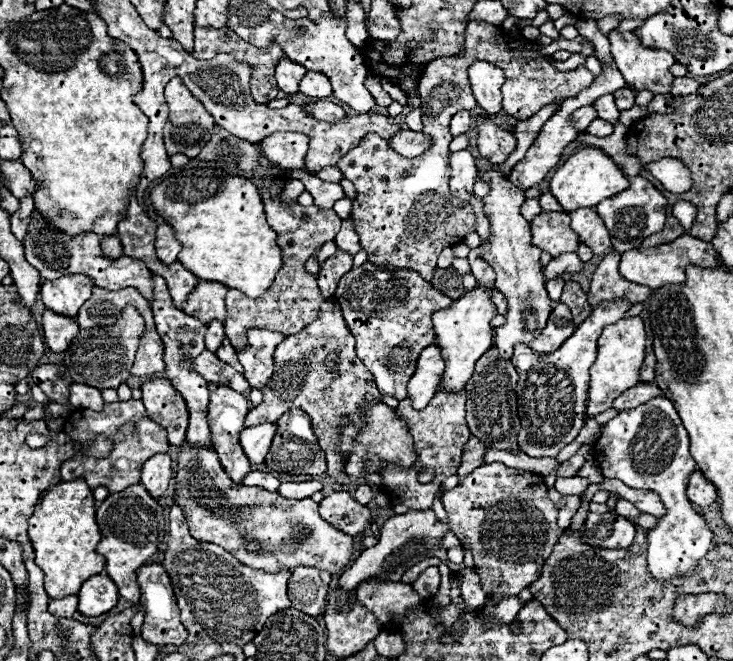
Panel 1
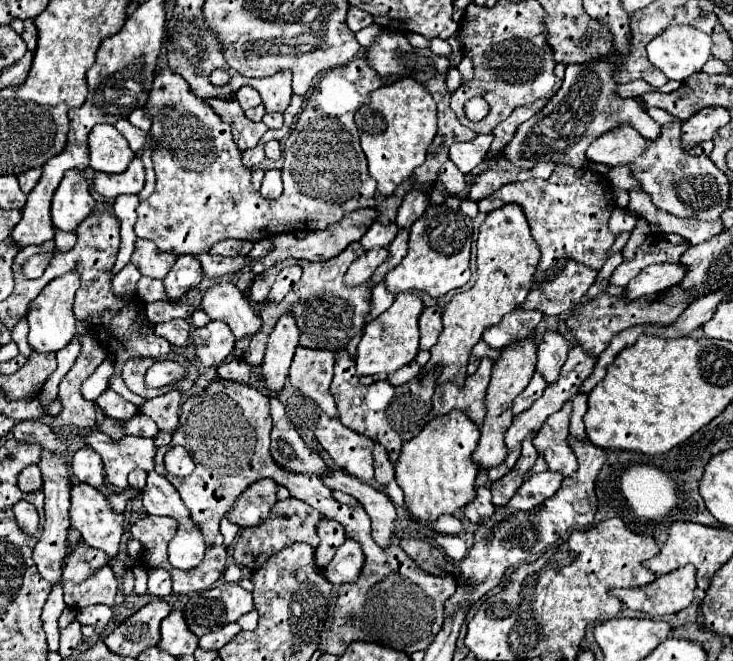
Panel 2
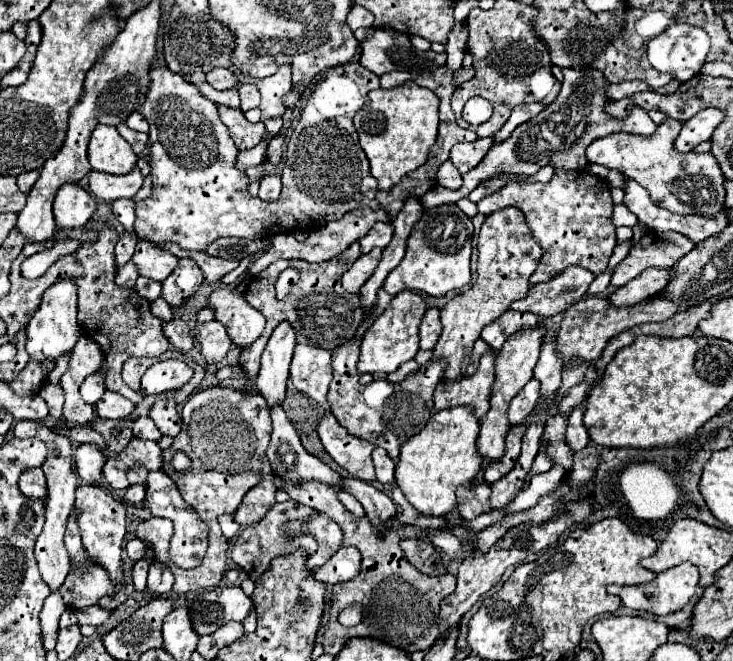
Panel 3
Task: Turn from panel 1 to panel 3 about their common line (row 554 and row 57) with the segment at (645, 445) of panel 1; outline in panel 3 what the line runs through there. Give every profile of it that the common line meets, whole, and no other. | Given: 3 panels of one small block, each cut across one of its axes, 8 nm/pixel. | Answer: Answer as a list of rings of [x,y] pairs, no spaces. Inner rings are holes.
[[[668,26],[648,42],[650,64],[660,72],[670,72],[678,82],[696,76],[706,60],[710,38],[700,26]]]

